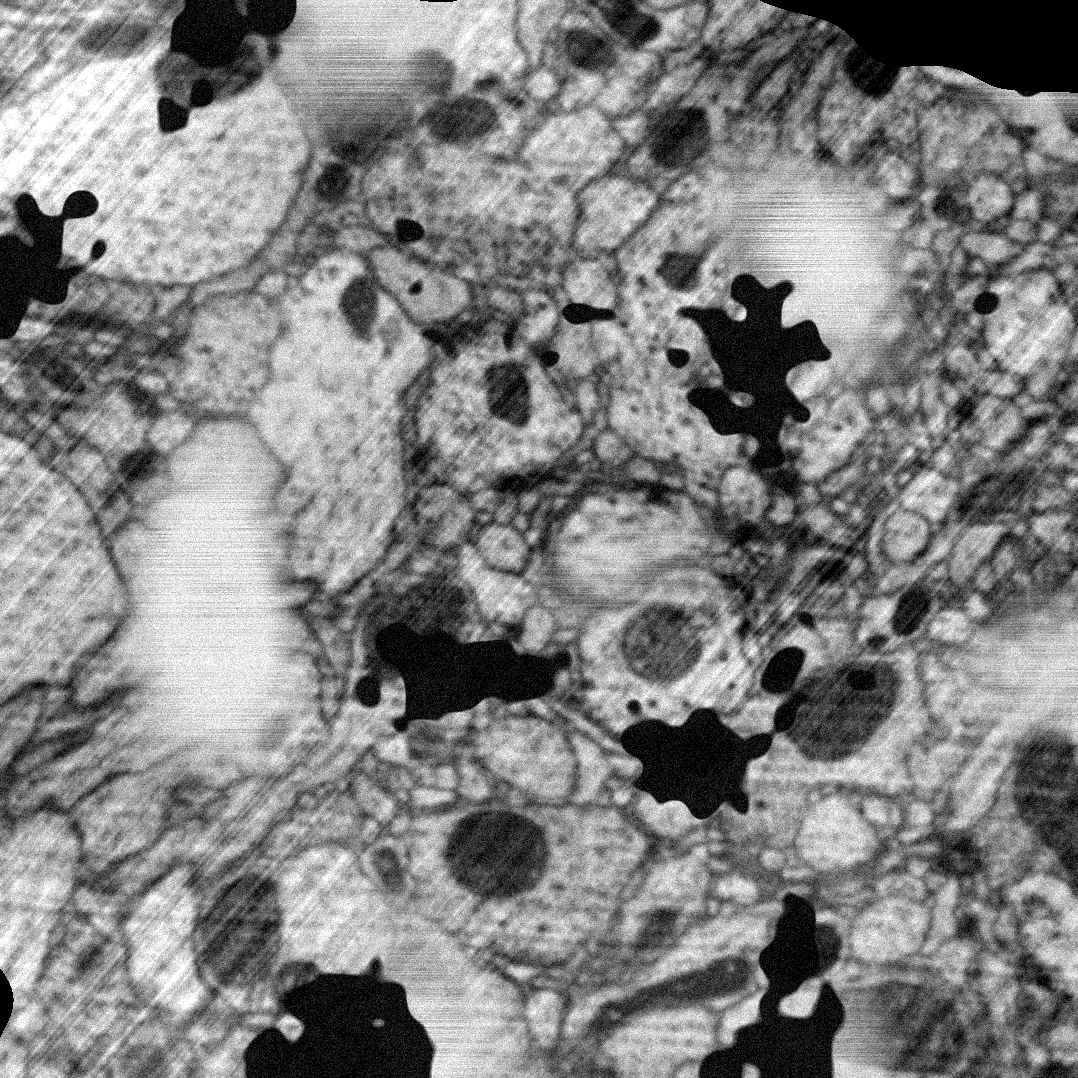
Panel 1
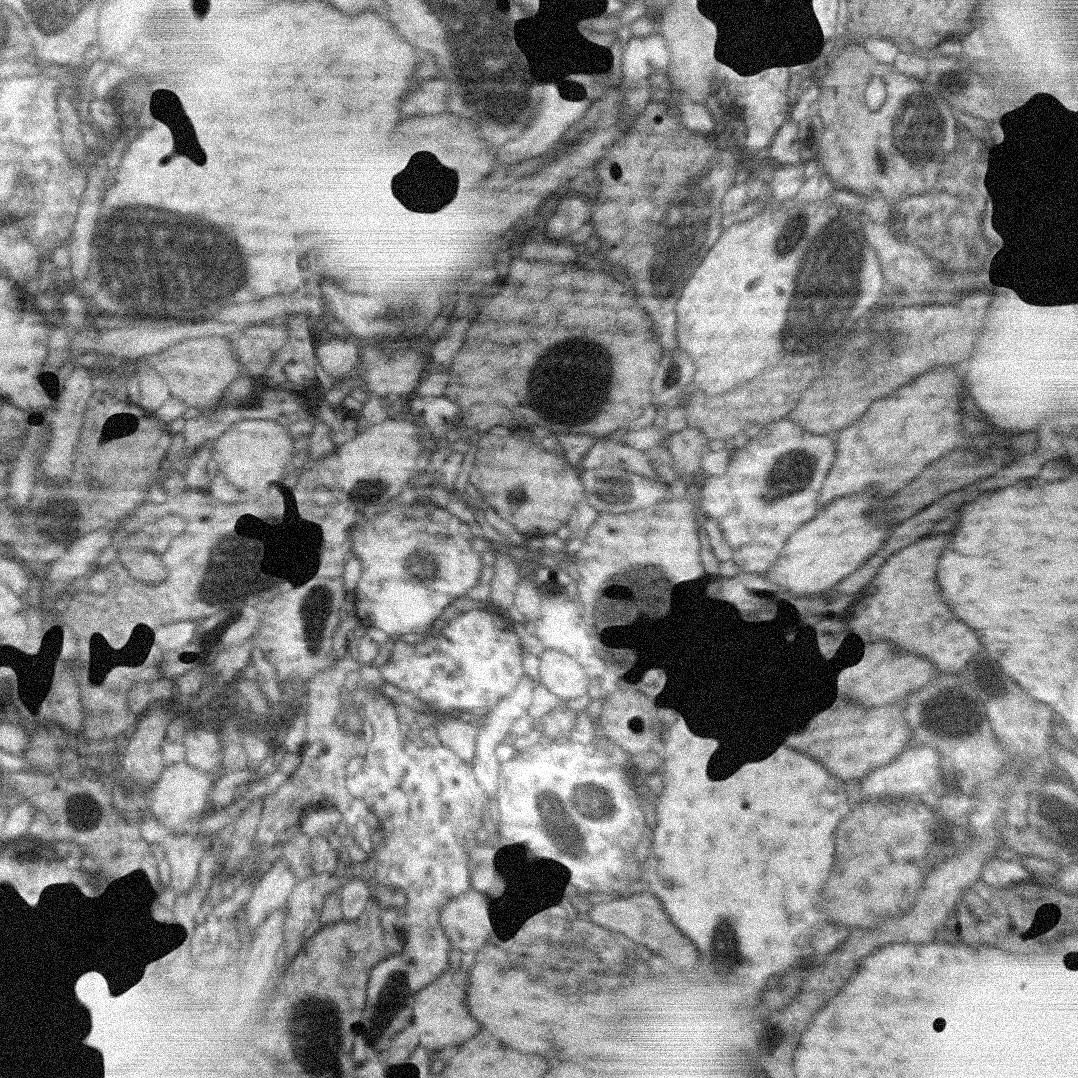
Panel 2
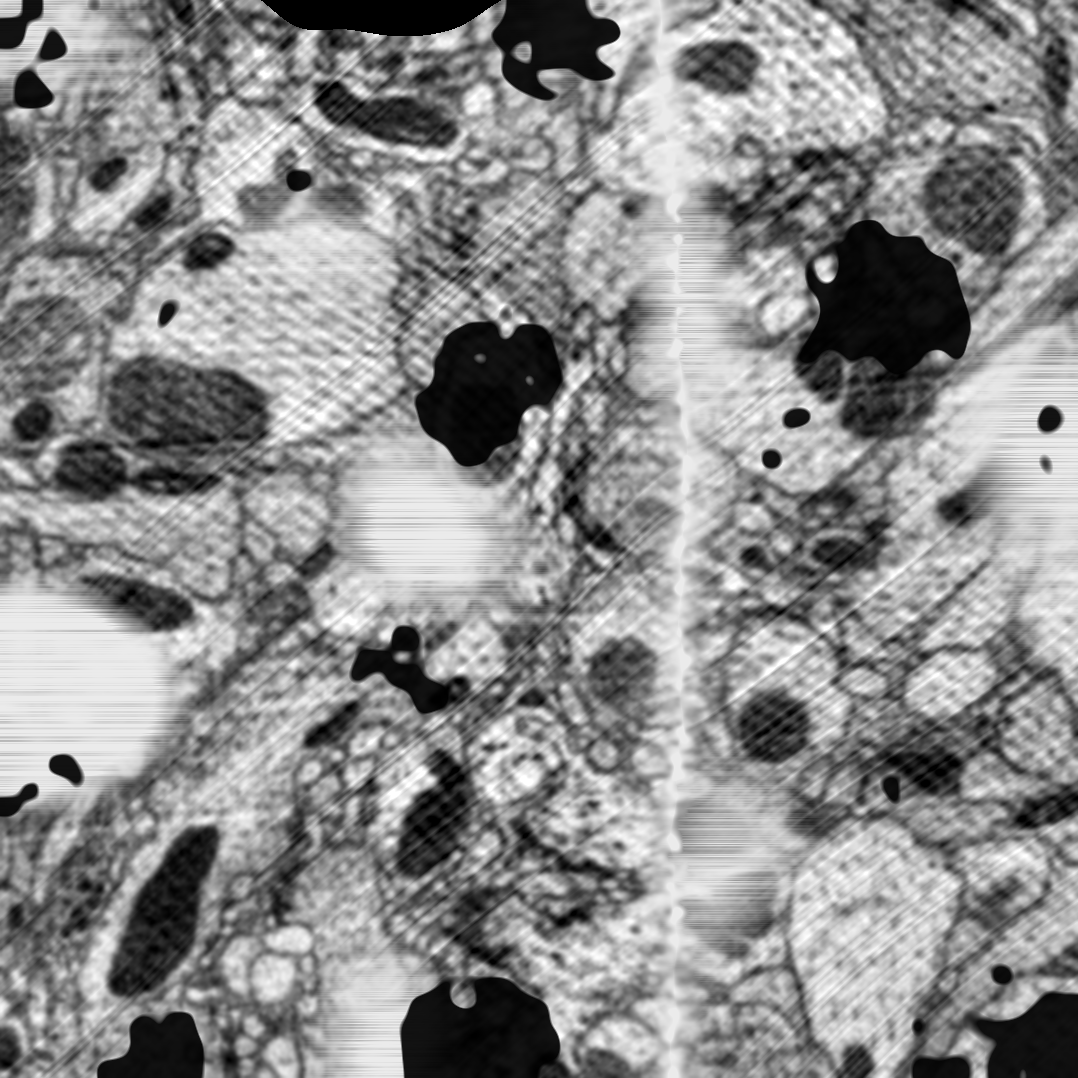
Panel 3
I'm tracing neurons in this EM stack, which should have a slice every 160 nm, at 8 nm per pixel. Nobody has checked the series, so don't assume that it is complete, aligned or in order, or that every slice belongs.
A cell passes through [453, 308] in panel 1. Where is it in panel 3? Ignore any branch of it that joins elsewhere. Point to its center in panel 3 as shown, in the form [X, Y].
[779, 986]

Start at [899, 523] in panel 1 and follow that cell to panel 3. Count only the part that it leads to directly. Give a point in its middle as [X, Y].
[294, 940]

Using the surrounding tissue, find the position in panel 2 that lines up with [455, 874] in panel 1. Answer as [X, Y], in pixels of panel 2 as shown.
[617, 355]

